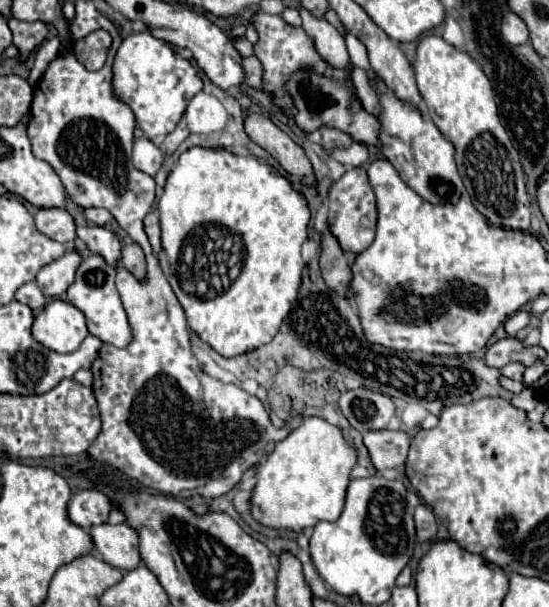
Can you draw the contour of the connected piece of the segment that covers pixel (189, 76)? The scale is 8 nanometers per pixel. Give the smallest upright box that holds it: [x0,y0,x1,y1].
[112,31,204,139]

